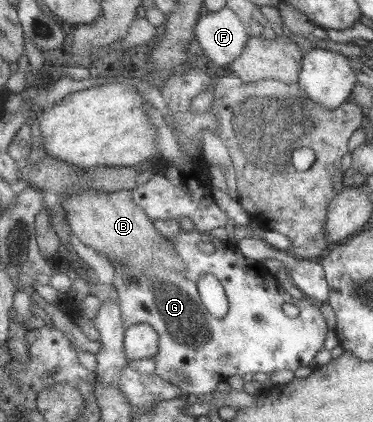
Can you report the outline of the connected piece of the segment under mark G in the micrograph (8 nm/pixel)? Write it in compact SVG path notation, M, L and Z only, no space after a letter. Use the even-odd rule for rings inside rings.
M195 228L190 231L179 230L175 236L169 236L169 241L174 243L174 249L179 257L186 262L184 272L172 272L163 267L159 262L151 262L143 271L142 276L136 280L130 280L130 273L121 265L115 264L114 287L118 293L123 320L126 329L137 324L149 324L153 326L160 335L161 349L156 353L157 364L156 373L163 379L179 386L185 394L203 395L204 393L214 393L219 381L226 381L231 375L245 375L245 373L265 373L270 375L275 371L293 371L308 363L323 345L327 325L319 311L319 304L307 299L297 300L291 298L274 275L271 275L258 261L245 258L237 249L236 243L231 243L227 239L219 240L208 232L200 232ZM199 241L209 241L213 245L213 253L205 254L197 248ZM210 273L214 275L224 287L229 309L227 313L217 319L207 312L201 303L196 281L200 275ZM283 303L294 304L299 313L297 317L287 317L281 309ZM177 373L186 373L188 380L184 380Z

